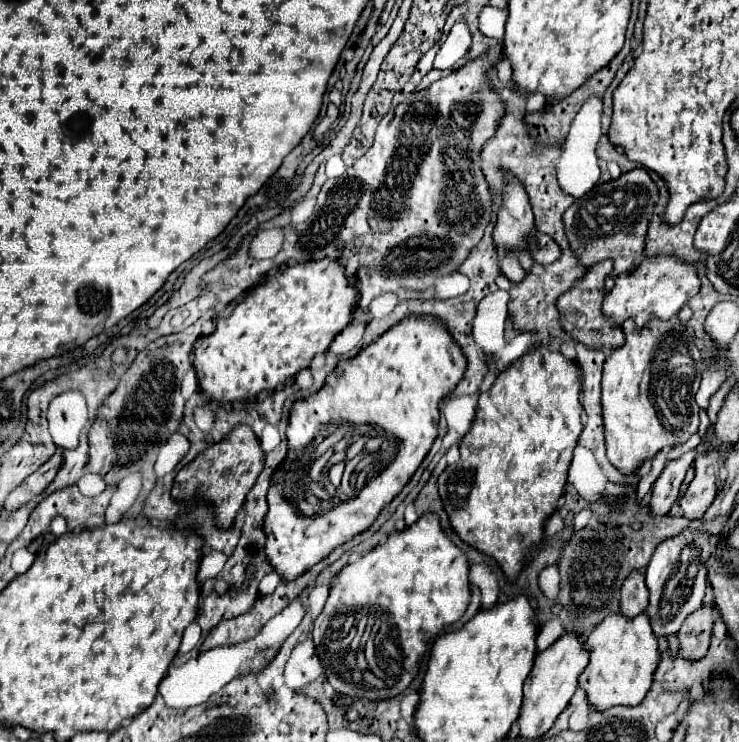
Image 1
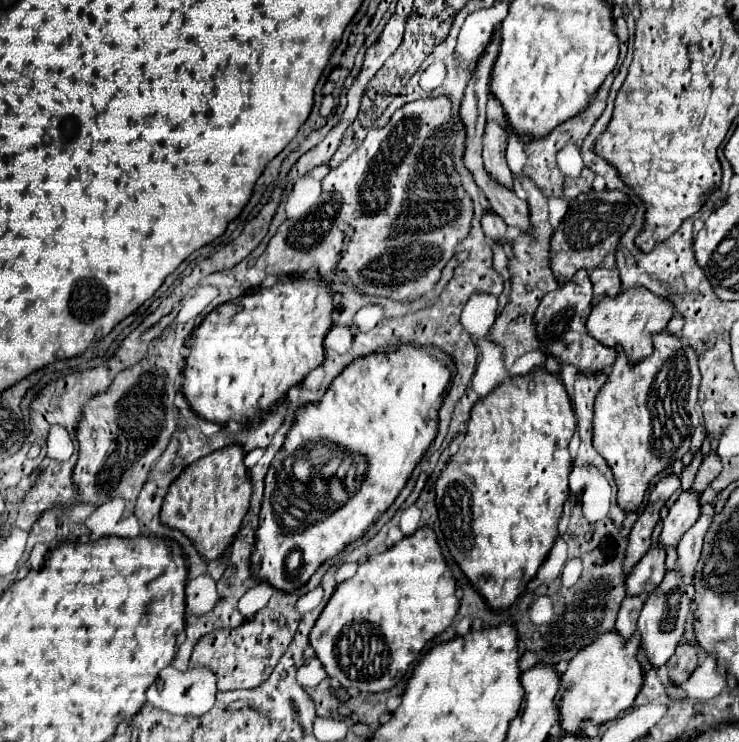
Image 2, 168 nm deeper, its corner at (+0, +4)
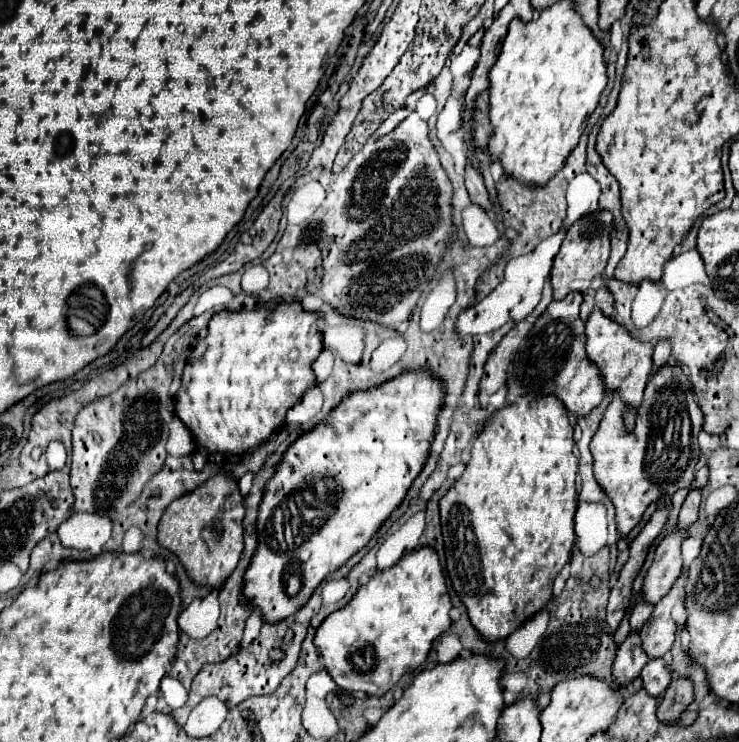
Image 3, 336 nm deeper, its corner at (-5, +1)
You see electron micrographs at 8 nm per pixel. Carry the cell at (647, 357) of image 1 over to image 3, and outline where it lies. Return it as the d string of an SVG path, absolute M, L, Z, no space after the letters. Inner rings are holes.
M680 363L664 365L648 379L644 401L636 409L634 431L628 431L624 425L626 411L628 411L628 405L624 405L624 401L620 399L610 401L610 405L604 411L604 419L600 421L600 427L590 443L592 457L594 457L594 475L616 507L616 523L618 523L620 537L628 535L640 523L650 503L654 503L660 497L668 499L674 491L692 483L696 473L696 463L698 463L698 433L702 431L702 423L704 423L704 415L698 407L688 369L680 367Z

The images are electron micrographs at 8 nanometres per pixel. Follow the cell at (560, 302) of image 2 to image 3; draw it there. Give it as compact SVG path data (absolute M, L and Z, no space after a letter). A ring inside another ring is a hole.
M570 293L562 301L552 301L530 331L526 345L514 361L508 377L506 403L514 403L522 395L556 395L574 415L588 415L604 397L606 387L600 371L588 363L584 355L584 321L580 319L580 305L584 295Z

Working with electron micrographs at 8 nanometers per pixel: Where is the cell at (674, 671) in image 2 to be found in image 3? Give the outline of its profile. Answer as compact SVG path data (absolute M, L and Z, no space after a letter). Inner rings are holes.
M674 677L668 685L662 703L658 707L658 719L664 723L676 723L680 713L694 701L694 683L688 677Z

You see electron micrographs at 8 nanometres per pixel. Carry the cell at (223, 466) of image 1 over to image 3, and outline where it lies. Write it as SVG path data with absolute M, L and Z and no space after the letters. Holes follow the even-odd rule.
M220 473L168 505L158 525L158 543L178 555L194 583L216 589L222 587L242 555L244 515L244 497L240 495L238 481L232 473Z

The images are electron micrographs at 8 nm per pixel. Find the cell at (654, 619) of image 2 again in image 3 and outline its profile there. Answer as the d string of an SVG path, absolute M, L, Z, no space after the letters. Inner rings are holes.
M656 657L656 659L648 659L648 663L642 667L640 677L644 681L644 689L650 695L660 697L666 691L668 683L672 681L672 669L670 665L666 665L662 657Z

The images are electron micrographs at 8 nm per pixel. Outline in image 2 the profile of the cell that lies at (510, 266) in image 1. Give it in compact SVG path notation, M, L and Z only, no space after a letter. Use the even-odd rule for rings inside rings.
M485 210L485 212L483 212L483 218L481 218L481 226L483 226L485 236L489 236L489 238L495 240L495 242L507 244L507 238L505 238L505 228L507 228L507 224L503 222L503 218L501 218L499 214L495 214L493 210Z

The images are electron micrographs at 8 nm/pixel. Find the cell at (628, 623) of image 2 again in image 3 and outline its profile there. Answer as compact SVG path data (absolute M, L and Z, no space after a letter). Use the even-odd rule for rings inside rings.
M630 631L628 637L624 639L624 643L618 647L616 661L612 665L612 675L618 683L626 685L640 675L640 669L644 667L646 661L648 661L648 657L642 649L640 631Z

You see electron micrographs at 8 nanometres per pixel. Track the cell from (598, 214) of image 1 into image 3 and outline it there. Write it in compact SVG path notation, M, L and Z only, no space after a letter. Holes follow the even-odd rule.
M594 211L592 215L586 215L584 219L578 219L570 225L566 231L566 239L562 241L562 247L558 255L554 257L554 265L550 271L552 277L552 289L554 299L564 299L570 291L584 293L584 303L580 309L580 317L586 321L590 311L594 307L600 307L604 315L612 315L614 311L614 299L608 287L604 287L604 267L610 255L610 231L614 227L614 215L610 211Z

